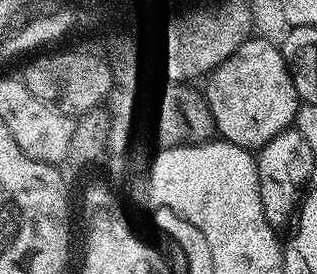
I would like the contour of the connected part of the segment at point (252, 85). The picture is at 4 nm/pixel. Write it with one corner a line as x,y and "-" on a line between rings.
261,36
251,37
242,43
237,54
209,75
208,81
210,91
206,90
204,95
217,131
233,146
261,148
295,125
300,99
282,51
275,43

